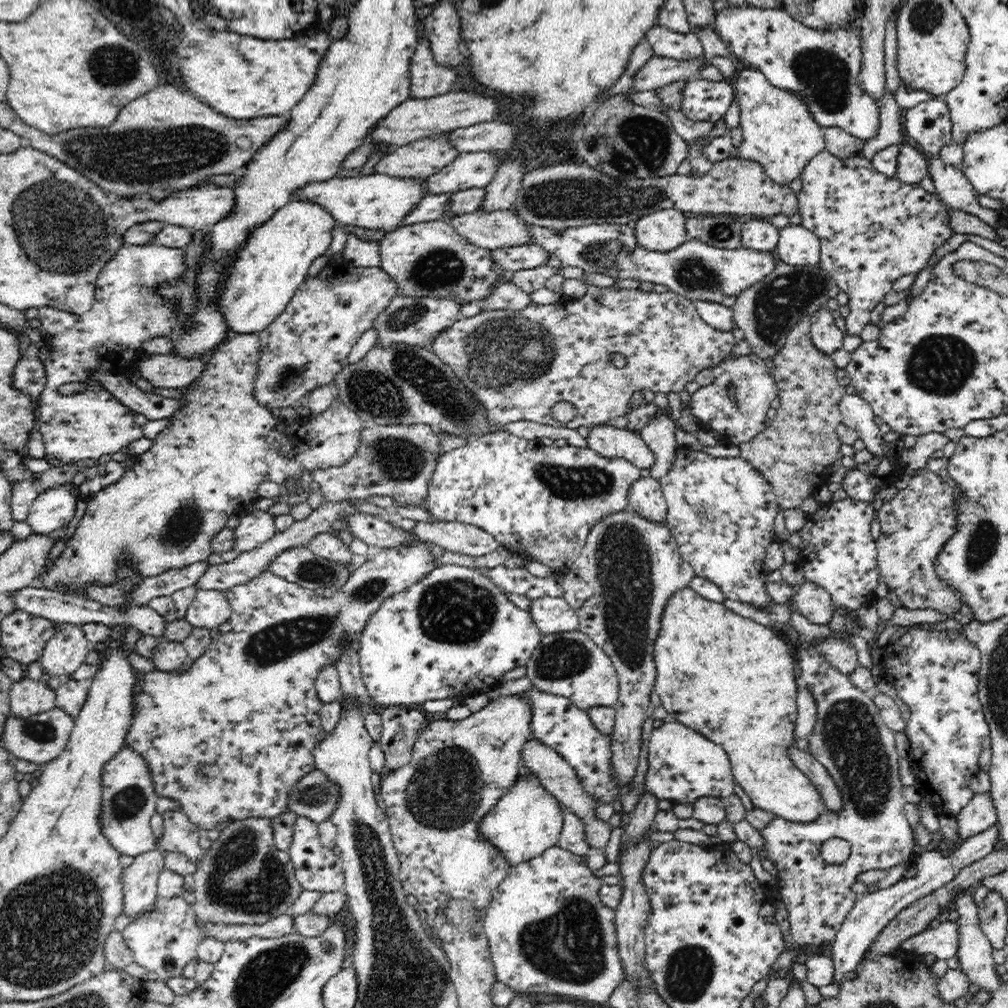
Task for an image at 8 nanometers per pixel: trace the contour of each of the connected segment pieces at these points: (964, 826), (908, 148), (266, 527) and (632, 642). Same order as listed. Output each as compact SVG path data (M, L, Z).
M978 794L955 814L957 822L956 840L943 838L936 845L936 851L940 851L942 856L947 856L956 850L967 838L976 836L982 831L989 829L996 823L996 811L990 794Z
M900 144L899 155L898 155L898 170L896 178L899 179L903 184L920 185L922 178L929 177L929 165L926 162L924 154L912 147L911 145Z
M267 511L252 514L242 514L238 526L232 529L234 546L237 554L257 549L261 544L270 540L277 532L274 526L274 515Z
M627 507L620 512L604 516L590 528L580 556L570 565L568 573L562 578L563 597L578 615L577 630L587 634L596 645L600 646L616 668L619 697L615 706L617 720L611 738L610 775L619 788L632 787L640 756L642 725L652 716L654 710L650 703L650 692L655 686L657 674L653 646L660 630L662 612L667 599L676 590L689 586L694 577L694 569L682 558L678 545L664 521L648 520Z

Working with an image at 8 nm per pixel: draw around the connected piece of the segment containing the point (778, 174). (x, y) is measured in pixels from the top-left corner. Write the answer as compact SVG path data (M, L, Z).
M754 68L738 72L732 85L741 110L739 126L743 132L742 142L735 147L736 156L760 163L772 181L789 185L802 175L810 160L826 148L825 127L814 120L803 96L776 88L765 74Z

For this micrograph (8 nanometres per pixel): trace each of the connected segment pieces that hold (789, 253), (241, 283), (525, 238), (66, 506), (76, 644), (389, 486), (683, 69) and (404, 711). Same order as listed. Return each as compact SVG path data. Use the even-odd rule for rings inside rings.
M789 225L779 230L779 242L773 253L792 266L816 266L820 262L820 249L820 240L812 231L801 225Z
M294 199L256 228L227 268L218 300L229 328L238 334L259 333L274 322L307 279L312 262L329 252L337 225L336 219L320 204Z
M510 209L474 210L468 214L454 214L447 222L472 244L489 251L506 246L532 244L528 224Z
M72 481L41 490L31 506L27 522L36 534L50 534L74 518L78 501L78 488Z
M59 623L57 633L46 644L39 659L45 678L58 677L61 680L72 678L85 664L89 653L88 640L79 625Z
M386 424L376 428L366 428L362 432L362 444L357 448L356 456L339 467L315 470L311 476L318 484L324 502L361 500L370 496L392 496L397 506L421 506L428 492L429 482L436 468L436 456L442 451L436 431L429 424Z
M653 55L633 75L634 91L654 91L678 80L687 80L702 70L708 60L702 57L697 59L674 59Z
M408 705L386 707L381 713L383 728L378 743L385 754L386 771L392 771L410 762L425 714L419 707Z

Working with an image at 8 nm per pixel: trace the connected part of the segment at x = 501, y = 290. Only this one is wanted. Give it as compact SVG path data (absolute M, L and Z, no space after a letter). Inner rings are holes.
M511 280L504 281L493 289L487 300L484 300L482 310L522 310L531 304L531 300L530 293L522 290Z

